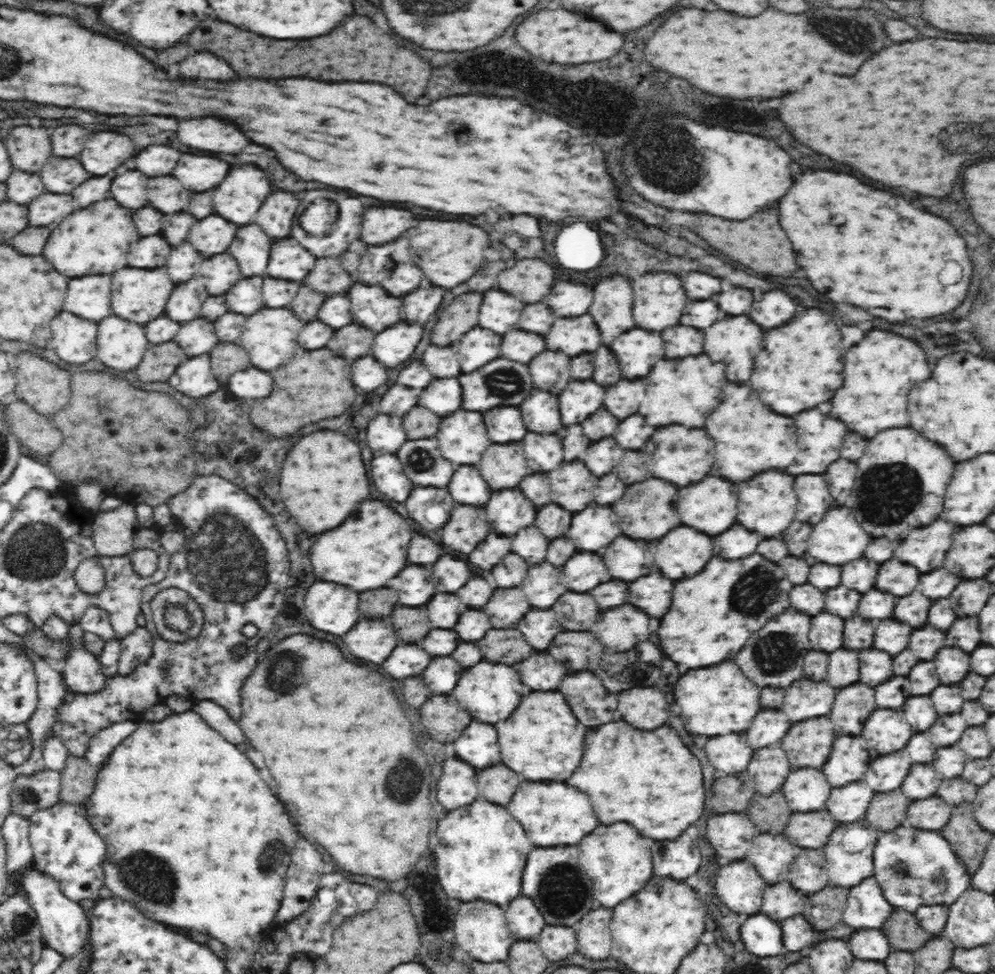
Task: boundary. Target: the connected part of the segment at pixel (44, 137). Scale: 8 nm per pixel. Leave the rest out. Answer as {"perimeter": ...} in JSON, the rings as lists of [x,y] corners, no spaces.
{"perimeter":[[[18,126],[4,138],[4,144],[14,168],[24,172],[38,172],[52,154],[50,136],[44,128]]]}

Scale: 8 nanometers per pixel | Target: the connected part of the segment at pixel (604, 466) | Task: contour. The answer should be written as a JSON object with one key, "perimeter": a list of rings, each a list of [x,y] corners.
{"perimeter":[[[602,438],[596,444],[592,444],[588,448],[588,456],[586,456],[586,466],[588,470],[592,470],[594,476],[604,476],[610,474],[612,468],[616,464],[620,464],[622,456],[624,456],[624,448],[620,448],[616,444],[616,440],[610,438]]]}

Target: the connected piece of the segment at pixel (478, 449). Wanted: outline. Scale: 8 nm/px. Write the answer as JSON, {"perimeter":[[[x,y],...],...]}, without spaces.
{"perimeter":[[[458,410],[442,418],[436,438],[442,456],[452,464],[478,464],[486,446],[490,446],[480,412]]]}

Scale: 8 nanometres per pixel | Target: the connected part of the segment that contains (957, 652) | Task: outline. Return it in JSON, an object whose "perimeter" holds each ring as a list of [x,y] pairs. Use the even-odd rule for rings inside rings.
{"perimeter":[[[942,648],[936,658],[936,674],[942,684],[954,684],[964,680],[970,672],[970,656],[960,648]]]}

